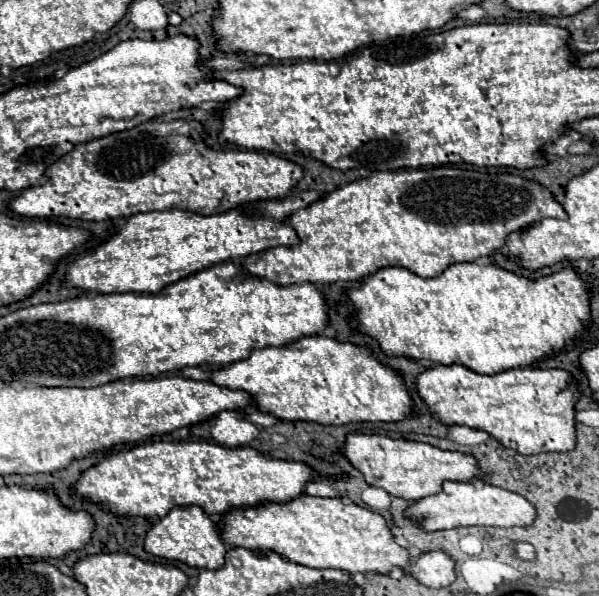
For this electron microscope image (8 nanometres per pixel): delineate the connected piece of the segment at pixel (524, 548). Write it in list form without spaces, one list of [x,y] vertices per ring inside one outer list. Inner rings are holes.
[[[512,542],[512,548],[514,548],[514,556],[520,560],[534,560],[536,558],[534,546],[528,542]]]

